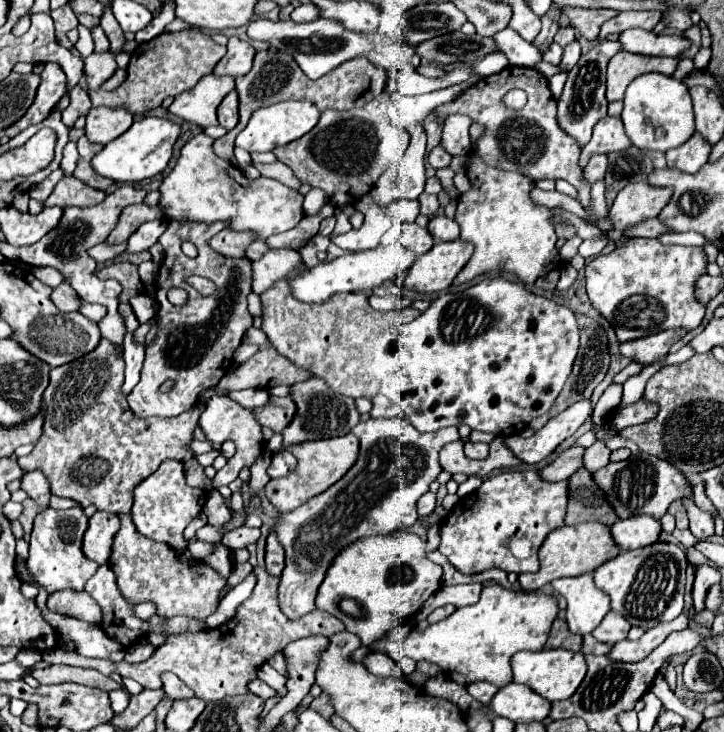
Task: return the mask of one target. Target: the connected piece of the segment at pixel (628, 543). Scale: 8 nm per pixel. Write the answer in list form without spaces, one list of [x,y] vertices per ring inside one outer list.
[[[634,515],[630,519],[620,519],[612,527],[612,537],[622,551],[640,549],[650,543],[656,543],[660,533],[662,533],[660,521],[650,515]]]

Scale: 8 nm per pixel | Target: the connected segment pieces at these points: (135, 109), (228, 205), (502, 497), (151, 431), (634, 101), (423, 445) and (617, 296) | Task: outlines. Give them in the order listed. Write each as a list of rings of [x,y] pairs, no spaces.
[[[194,29],[194,31],[180,31],[180,33],[162,33],[146,43],[140,43],[130,59],[128,77],[124,83],[114,91],[88,91],[90,101],[94,107],[124,107],[132,115],[144,115],[150,109],[162,105],[166,97],[176,97],[186,89],[192,89],[200,77],[208,75],[214,65],[224,57],[226,47],[216,45],[208,33]]]
[[[206,133],[196,135],[190,139],[182,151],[180,159],[176,161],[170,175],[164,177],[160,185],[160,207],[164,207],[166,219],[182,219],[182,221],[204,221],[204,223],[216,223],[216,221],[230,221],[232,229],[250,229],[258,233],[258,239],[250,243],[246,249],[246,257],[250,261],[258,261],[266,251],[266,237],[274,233],[284,233],[300,219],[304,217],[302,201],[304,197],[280,181],[258,177],[254,181],[246,179],[240,169],[234,165],[222,161],[212,151],[214,139]]]
[[[504,471],[488,477],[482,487],[462,497],[454,509],[440,521],[440,547],[438,551],[464,575],[482,573],[486,569],[502,569],[506,573],[534,573],[540,569],[538,549],[552,529],[564,525],[568,503],[568,481],[548,483],[536,471]]]
[[[102,339],[92,353],[72,363],[54,367],[50,371],[50,385],[42,397],[46,405],[44,433],[34,445],[34,451],[30,455],[18,457],[18,465],[24,471],[30,471],[30,469],[44,471],[50,481],[52,495],[74,499],[82,507],[96,505],[100,511],[130,513],[134,487],[142,483],[146,477],[150,477],[164,459],[170,459],[170,457],[176,461],[192,459],[192,453],[186,451],[186,445],[192,441],[192,431],[198,425],[198,417],[204,405],[198,403],[186,413],[172,419],[158,419],[158,417],[138,419],[130,411],[126,397],[122,397],[122,385],[124,385],[122,355],[106,339]]]
[[[660,73],[636,77],[626,89],[622,121],[632,145],[642,151],[668,151],[686,143],[694,133],[694,111],[688,87],[682,81]]]
[[[400,417],[360,421],[352,433],[360,441],[360,453],[354,467],[324,493],[308,499],[298,509],[284,513],[276,525],[276,537],[286,549],[278,603],[288,619],[298,619],[316,609],[314,599],[326,569],[346,545],[362,537],[408,529],[418,521],[416,503],[442,471],[438,451],[446,443],[460,439],[456,427],[420,433]]]
[[[630,239],[626,245],[614,249],[608,255],[598,255],[586,265],[586,289],[592,305],[614,325],[622,343],[666,329],[696,329],[706,315],[706,305],[698,303],[694,289],[696,281],[706,275],[706,265],[708,259],[702,247],[662,245],[658,239]]]

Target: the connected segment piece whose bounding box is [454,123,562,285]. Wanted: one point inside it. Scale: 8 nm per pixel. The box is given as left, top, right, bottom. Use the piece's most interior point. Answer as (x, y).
(512, 233)

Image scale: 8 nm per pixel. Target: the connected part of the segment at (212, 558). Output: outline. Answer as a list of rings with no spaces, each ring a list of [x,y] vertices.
[[[220,545],[216,553],[208,555],[208,557],[204,559],[204,563],[206,563],[206,565],[210,565],[212,569],[216,569],[216,571],[218,571],[222,577],[228,577],[228,575],[230,575],[230,571],[232,571],[232,559],[230,559],[230,551],[228,551],[224,545]]]

